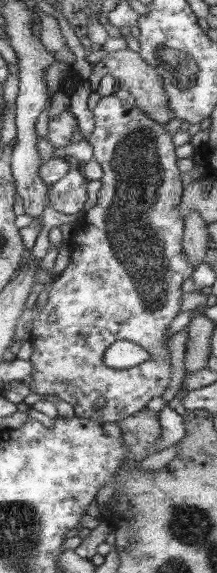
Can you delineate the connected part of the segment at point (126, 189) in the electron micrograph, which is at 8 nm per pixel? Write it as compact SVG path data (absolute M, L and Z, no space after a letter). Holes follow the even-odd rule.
M114 94L102 96L96 106L92 109L95 119L95 128L92 136L88 138L90 145L92 145L94 154L93 159L96 160L103 169L103 176L99 179L101 181L101 188L98 194L97 202L88 210L82 219L75 224L75 228L71 232L69 240L66 245L71 251L71 263L63 270L60 275L54 279L54 285L48 293L46 306L40 313L34 312L34 323L30 333L29 341L34 347L30 362L34 367L32 371L32 378L34 378L33 386L30 388L31 392L38 395L52 395L57 396L60 400L64 400L74 407L74 413L78 417L92 418L96 423L100 422L116 422L122 418L134 415L148 406L150 400L154 397L161 397L170 385L170 378L172 377L172 363L170 362L170 351L167 345L162 345L162 342L168 342L166 339L166 330L170 328L170 324L176 319L180 313L183 291L182 283L186 279L190 279L194 275L195 267L193 263L187 258L186 252L183 251L183 231L184 219L177 210L177 205L181 202L183 194L183 183L180 178L180 169L176 164L178 157L174 150L174 143L170 139L170 133L166 131L164 126L153 119L150 119L140 109L133 100L122 100ZM116 341L130 341L136 345L146 349L150 353L150 360L130 367L130 369L112 369L108 365L104 365L104 351L114 344ZM104 398L104 407L101 410L95 410L94 404L98 399Z

